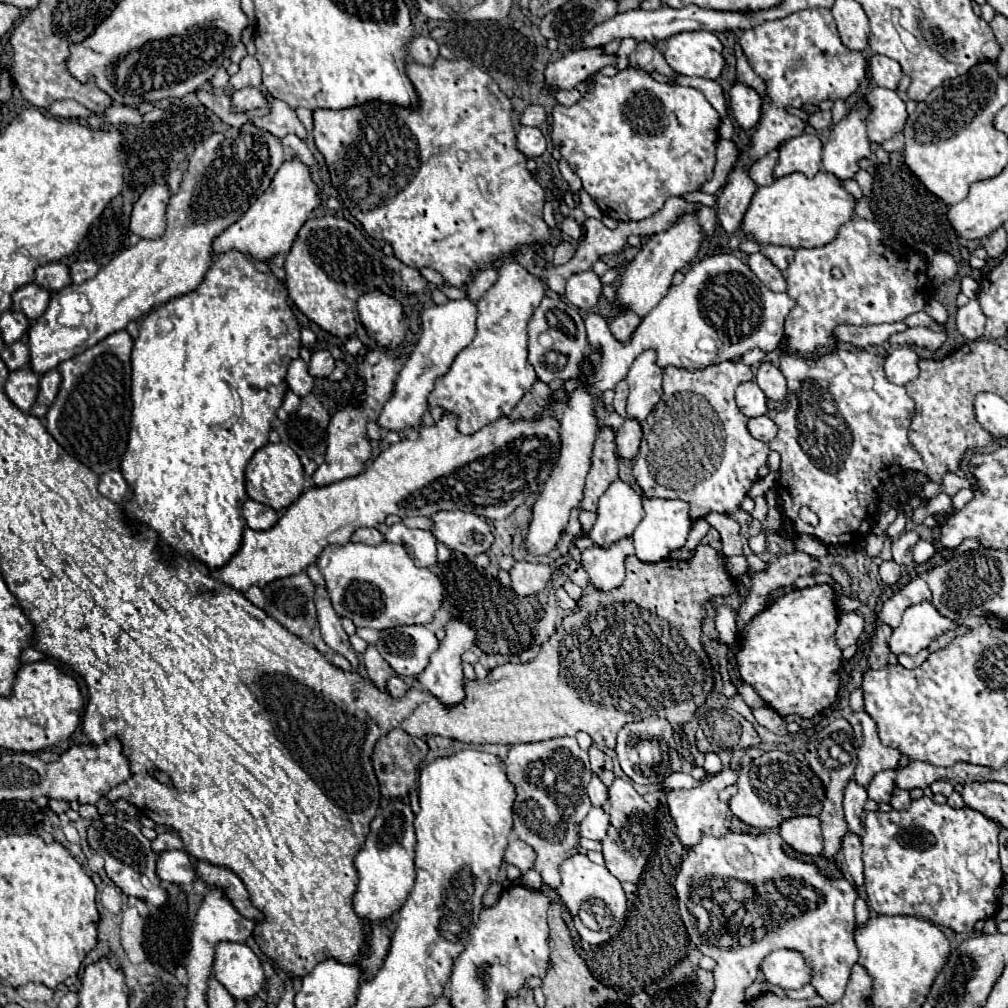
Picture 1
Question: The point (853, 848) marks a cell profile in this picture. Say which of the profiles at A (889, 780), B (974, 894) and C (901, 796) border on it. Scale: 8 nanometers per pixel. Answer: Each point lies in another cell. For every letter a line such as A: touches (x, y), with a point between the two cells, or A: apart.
A: apart
B: touches (862, 862)
C: apart

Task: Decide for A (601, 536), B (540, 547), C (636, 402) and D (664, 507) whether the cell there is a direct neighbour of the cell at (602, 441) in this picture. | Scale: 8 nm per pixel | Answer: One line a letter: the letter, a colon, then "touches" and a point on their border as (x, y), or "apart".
A: touches (604, 492)
B: touches (589, 467)
C: apart
D: apart

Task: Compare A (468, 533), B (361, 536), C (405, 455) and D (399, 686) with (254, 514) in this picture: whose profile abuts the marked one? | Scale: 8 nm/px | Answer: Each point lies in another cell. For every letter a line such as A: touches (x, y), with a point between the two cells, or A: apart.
A: apart
B: apart
C: touches (266, 528)
D: apart

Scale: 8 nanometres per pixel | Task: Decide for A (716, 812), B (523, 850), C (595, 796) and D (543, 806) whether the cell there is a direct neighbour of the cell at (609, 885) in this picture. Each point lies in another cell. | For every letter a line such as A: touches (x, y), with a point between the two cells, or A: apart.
A: apart
B: apart
C: apart
D: touches (560, 868)

